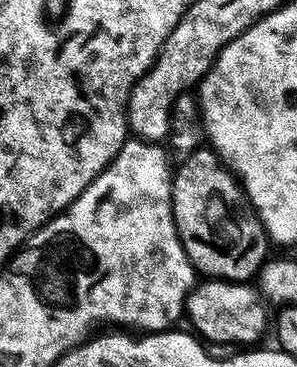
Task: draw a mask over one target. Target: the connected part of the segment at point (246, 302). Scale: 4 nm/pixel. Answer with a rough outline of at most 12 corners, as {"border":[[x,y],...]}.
{"border":[[208,279],[186,300],[209,344],[252,345],[266,327],[251,284]]}

